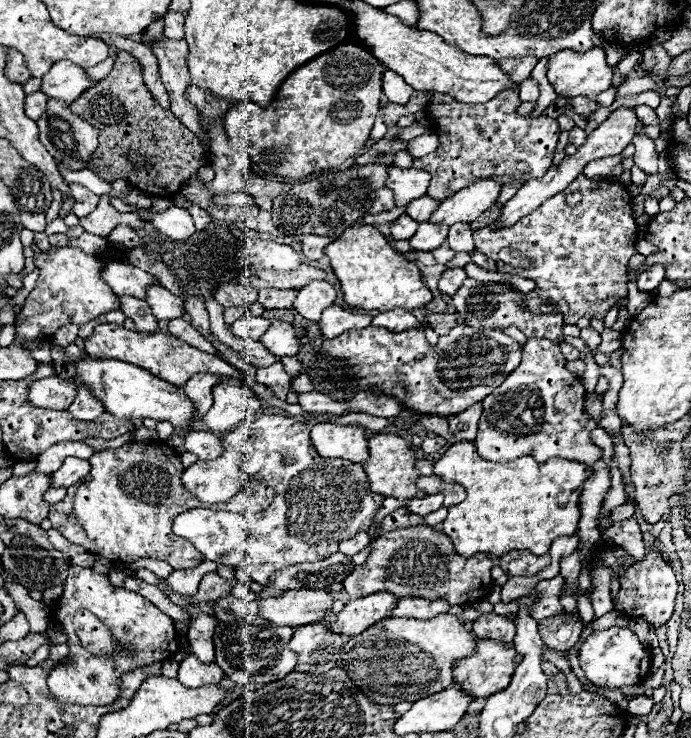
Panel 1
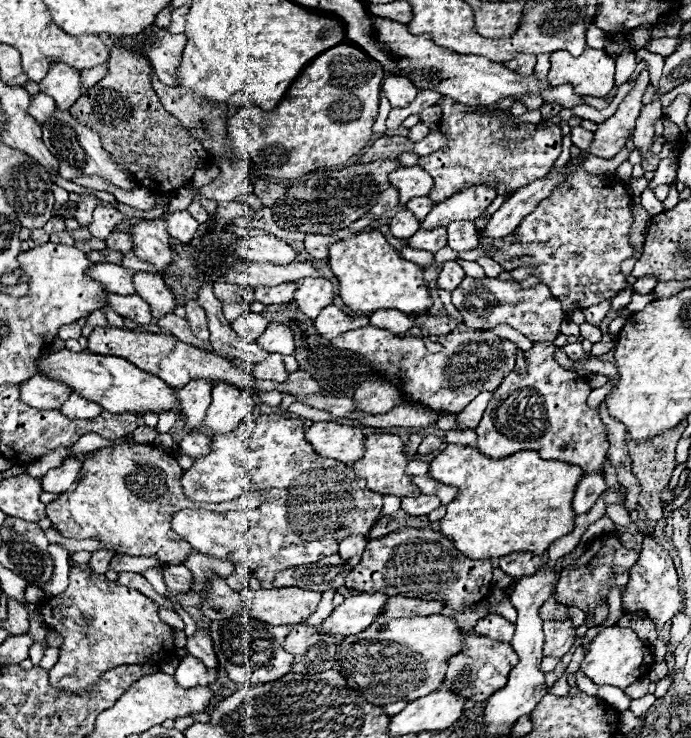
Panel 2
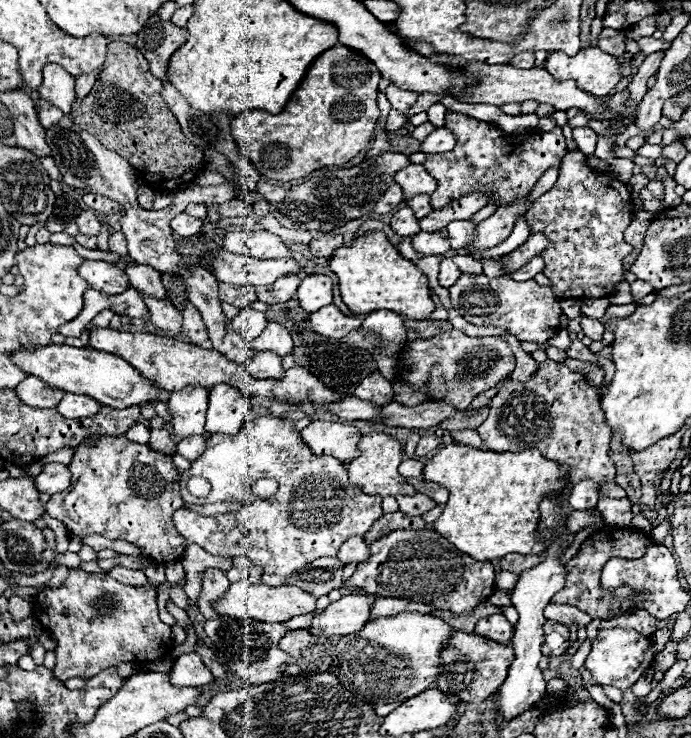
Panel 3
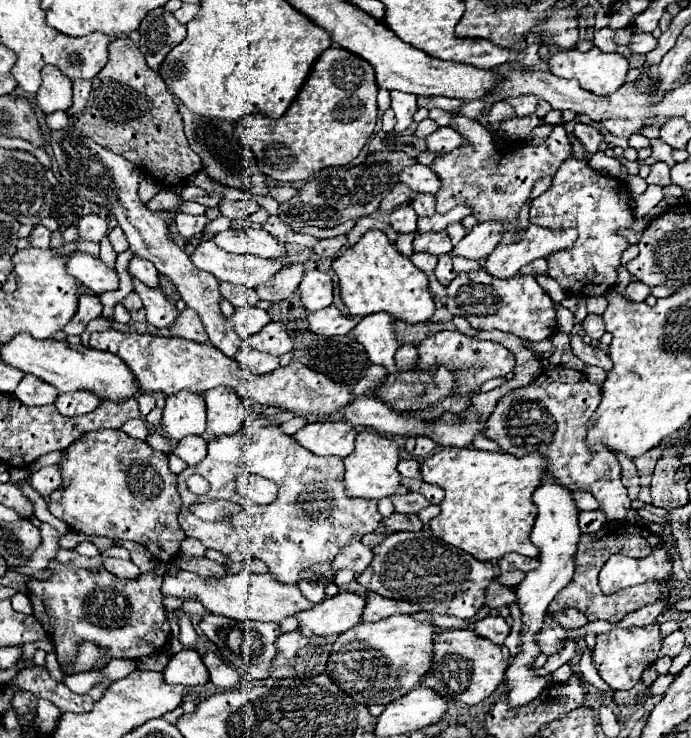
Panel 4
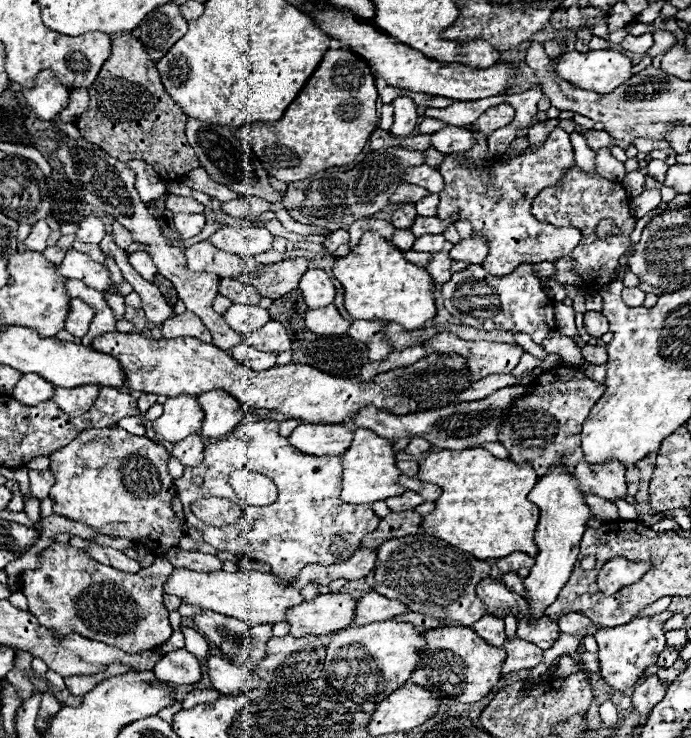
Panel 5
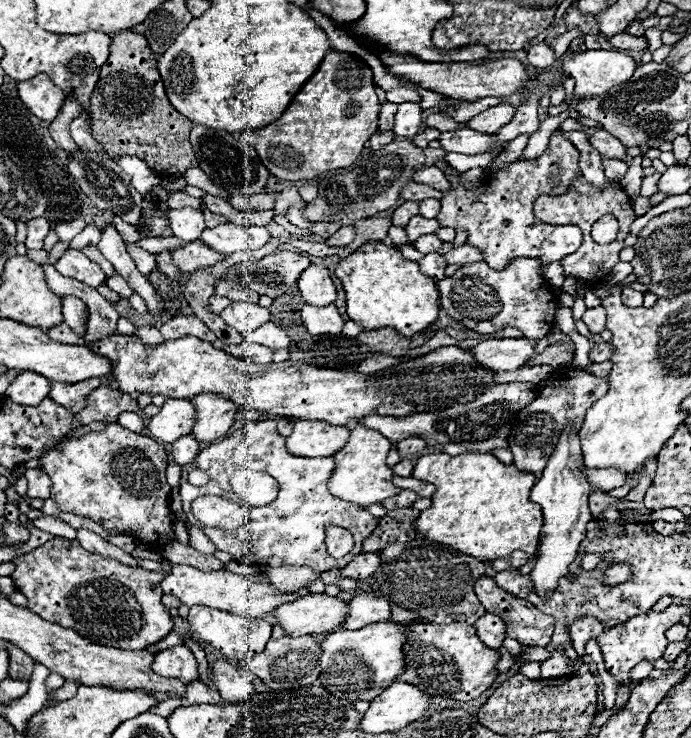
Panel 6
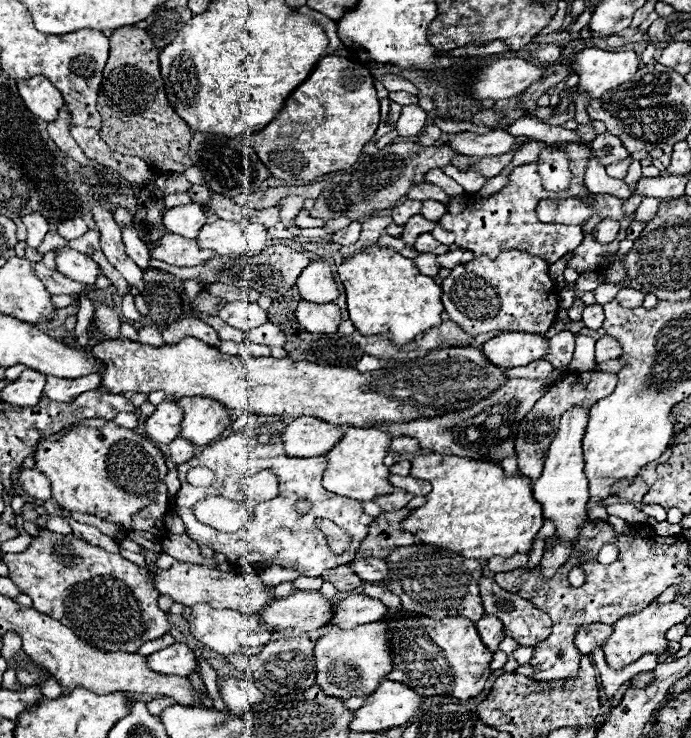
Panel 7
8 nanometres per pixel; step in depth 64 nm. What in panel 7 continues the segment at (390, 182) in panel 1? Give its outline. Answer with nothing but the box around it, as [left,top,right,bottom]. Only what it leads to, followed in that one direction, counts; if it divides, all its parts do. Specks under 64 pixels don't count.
[424,168,464,196]

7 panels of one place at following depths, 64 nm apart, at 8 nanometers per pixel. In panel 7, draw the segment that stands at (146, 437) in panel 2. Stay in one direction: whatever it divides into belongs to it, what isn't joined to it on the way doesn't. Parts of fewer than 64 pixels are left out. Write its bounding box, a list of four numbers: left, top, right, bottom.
[114,412,138,430]

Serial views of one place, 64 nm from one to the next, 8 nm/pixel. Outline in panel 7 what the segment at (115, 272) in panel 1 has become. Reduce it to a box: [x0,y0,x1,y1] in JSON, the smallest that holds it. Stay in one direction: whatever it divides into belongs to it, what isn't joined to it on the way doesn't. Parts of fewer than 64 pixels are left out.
[56,248,100,286]

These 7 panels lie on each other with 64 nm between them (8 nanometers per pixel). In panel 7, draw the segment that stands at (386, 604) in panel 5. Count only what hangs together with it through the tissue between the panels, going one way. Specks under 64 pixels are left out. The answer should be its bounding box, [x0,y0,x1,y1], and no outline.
[332,594,388,628]

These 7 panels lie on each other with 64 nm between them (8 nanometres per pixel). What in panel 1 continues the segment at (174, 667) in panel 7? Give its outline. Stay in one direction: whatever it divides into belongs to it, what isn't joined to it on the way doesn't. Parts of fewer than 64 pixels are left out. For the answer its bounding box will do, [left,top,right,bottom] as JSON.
[178,656,224,688]

